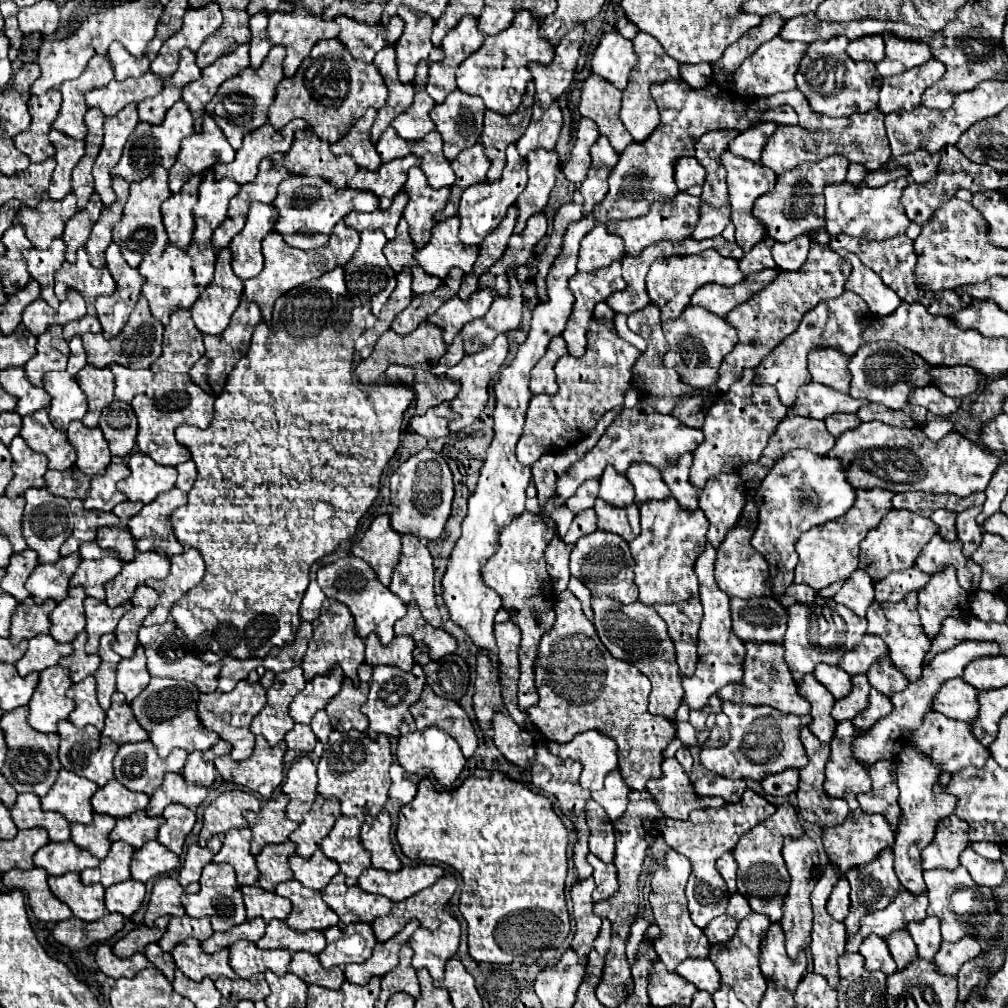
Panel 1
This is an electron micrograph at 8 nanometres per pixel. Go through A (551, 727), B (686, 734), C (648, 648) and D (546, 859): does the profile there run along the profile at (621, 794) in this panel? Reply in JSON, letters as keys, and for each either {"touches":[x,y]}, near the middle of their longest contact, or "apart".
{"A":{"touches":[624,779]},"B":"apart","C":"apart","D":"apart"}

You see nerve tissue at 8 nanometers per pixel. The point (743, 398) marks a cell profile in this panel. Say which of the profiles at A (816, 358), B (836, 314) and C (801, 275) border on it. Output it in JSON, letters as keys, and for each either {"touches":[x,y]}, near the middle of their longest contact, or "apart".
{"A":"apart","B":{"touches":[774,389]},"C":{"touches":[739,379]}}

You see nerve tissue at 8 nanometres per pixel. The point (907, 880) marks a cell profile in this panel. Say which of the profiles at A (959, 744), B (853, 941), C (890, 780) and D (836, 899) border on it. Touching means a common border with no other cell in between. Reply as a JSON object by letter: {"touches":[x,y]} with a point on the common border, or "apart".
{"A":{"touches":[928,755]},"B":{"touches":[911,891]},"C":{"touches":[898,795]},"D":"apart"}

